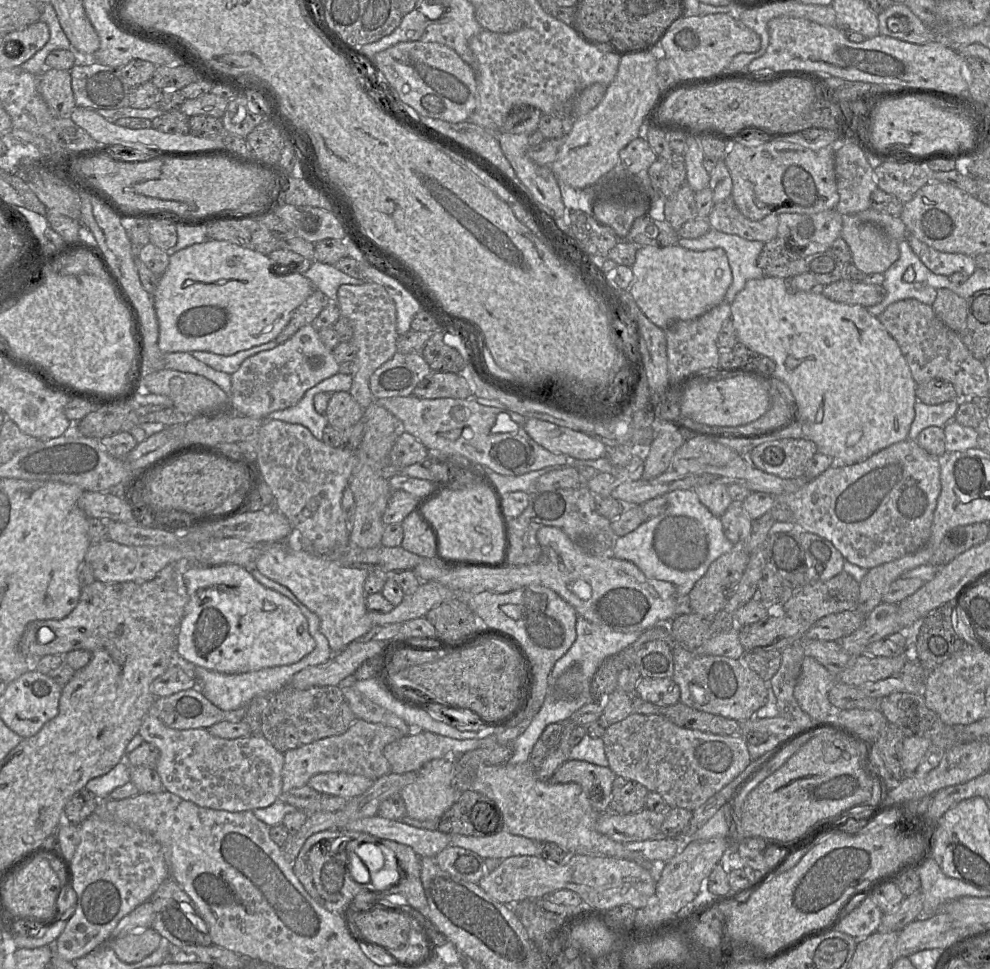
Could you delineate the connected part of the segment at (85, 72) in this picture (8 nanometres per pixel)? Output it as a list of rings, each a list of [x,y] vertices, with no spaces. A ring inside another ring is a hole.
[[[81,59],[70,70],[72,90],[76,106],[93,110],[109,110],[129,107],[132,89],[125,83],[119,69],[103,65],[92,59]]]

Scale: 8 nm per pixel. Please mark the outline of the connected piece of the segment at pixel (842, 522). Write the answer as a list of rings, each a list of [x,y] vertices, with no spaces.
[[[906,439],[881,450],[863,462],[850,466],[831,466],[818,477],[808,481],[808,483],[798,491],[786,495],[776,495],[774,497],[776,497],[776,501],[784,501],[789,506],[793,513],[793,523],[799,530],[811,532],[829,540],[847,561],[861,568],[871,569],[912,554],[927,544],[931,535],[937,499],[941,492],[941,464],[942,459],[931,456],[918,445],[917,440]]]

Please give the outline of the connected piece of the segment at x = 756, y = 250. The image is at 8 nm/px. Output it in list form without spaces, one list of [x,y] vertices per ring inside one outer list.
[[[710,228],[708,233],[697,239],[679,238],[678,245],[692,251],[714,248],[725,251],[732,273],[732,282],[724,297],[729,307],[748,280],[760,279],[764,276],[763,271],[757,266],[757,258],[764,246],[763,242],[746,240]]]

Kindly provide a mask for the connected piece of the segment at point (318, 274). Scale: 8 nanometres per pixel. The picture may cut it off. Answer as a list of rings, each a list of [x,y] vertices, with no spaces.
[[[312,261],[310,268],[303,274],[322,291],[332,302],[337,303],[338,288],[342,284],[359,285],[371,282],[365,279],[353,278],[338,270],[333,264]]]

